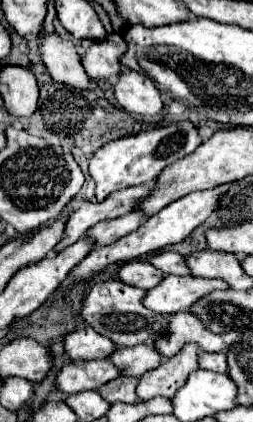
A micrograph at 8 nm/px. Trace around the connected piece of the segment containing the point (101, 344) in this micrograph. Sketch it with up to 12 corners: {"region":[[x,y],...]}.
{"region":[[93,328],[65,336],[73,360],[101,360],[117,350]]}

